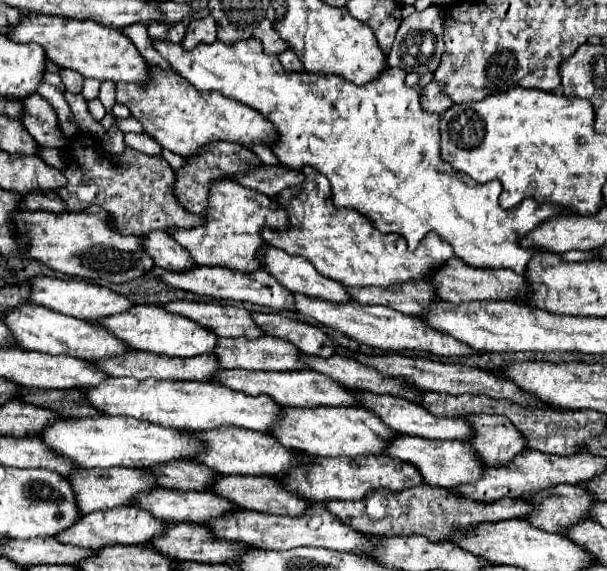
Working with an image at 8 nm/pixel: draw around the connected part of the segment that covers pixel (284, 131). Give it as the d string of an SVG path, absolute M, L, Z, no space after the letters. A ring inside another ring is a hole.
M256 38L234 44L216 40L214 44L198 44L194 50L184 50L182 44L166 40L152 40L152 44L160 56L198 90L220 90L224 96L258 110L278 130L278 140L270 150L282 166L292 170L312 166L330 180L332 202L336 208L358 210L376 230L402 234L408 240L410 250L414 250L430 230L436 230L466 264L476 268L510 268L516 274L524 274L528 260L538 250L520 248L518 242L522 234L532 232L550 216L572 214L568 208L538 204L532 198L522 200L522 204L512 210L504 210L498 204L502 192L498 180L478 184L444 162L440 158L440 116L424 114L420 106L420 88L406 86L406 74L402 74L402 70L386 68L386 74L382 74L378 82L370 82L370 86L350 86L350 82L342 82L342 78L286 72L276 56L266 56L262 52L262 44Z

